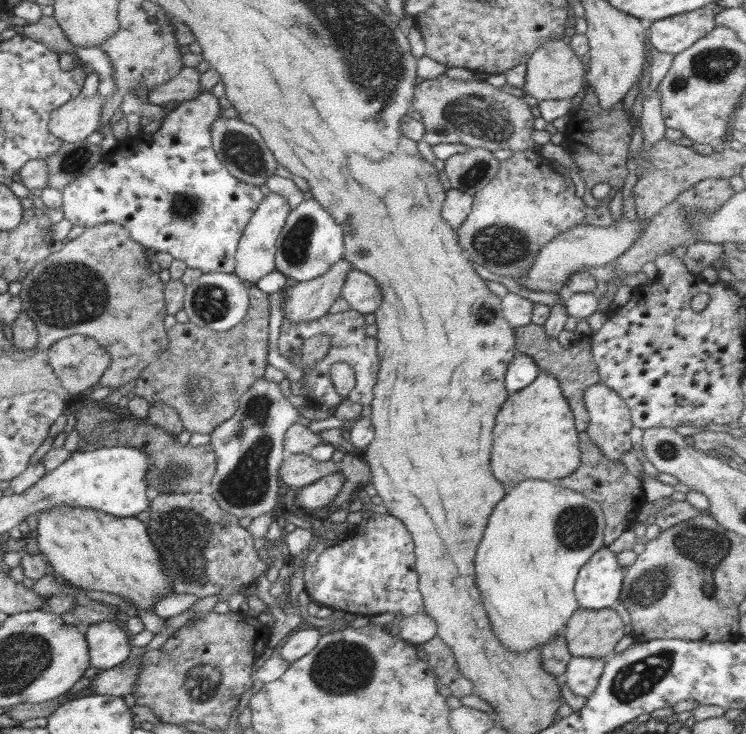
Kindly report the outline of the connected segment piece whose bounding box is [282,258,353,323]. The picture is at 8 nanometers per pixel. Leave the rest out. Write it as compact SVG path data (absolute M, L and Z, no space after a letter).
M340 259L332 264L330 269L318 278L299 282L296 286L292 286L290 290L286 290L286 300L282 304L284 312L284 320L291 322L309 322L316 320L320 316L329 314L335 300L340 297L340 292L344 288L344 282L348 278L348 272L353 269L352 263L348 259Z

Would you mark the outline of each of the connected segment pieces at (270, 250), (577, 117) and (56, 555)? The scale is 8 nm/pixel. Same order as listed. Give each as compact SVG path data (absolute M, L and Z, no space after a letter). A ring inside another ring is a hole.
M272 191L269 196L266 196L259 203L257 210L244 230L243 236L240 238L235 255L237 263L234 266L234 274L238 275L240 279L245 282L256 283L262 276L266 276L266 274L270 274L276 269L275 255L277 249L275 245L290 212L288 200L284 196L274 194Z
M592 87L587 88L579 108L572 112L570 122L567 124L565 134L566 149L569 151L572 162L576 164L577 173L580 174L586 185L586 193L583 202L591 208L607 206L613 196L620 191L626 178L628 178L628 145L632 142L634 134L634 115L624 109L624 101L618 101L612 109L603 109L598 103L598 95ZM606 183L612 190L606 199L596 200L592 195L592 184Z
M52 507L38 512L38 525L34 536L43 558L50 566L50 570L60 579L66 580L84 590L99 590L118 594L127 598L132 604L132 611L154 610L154 603L164 589L170 587L172 582L168 572L160 560L160 552L152 544L148 536L147 524L134 516L118 517L104 511L87 509L84 507Z

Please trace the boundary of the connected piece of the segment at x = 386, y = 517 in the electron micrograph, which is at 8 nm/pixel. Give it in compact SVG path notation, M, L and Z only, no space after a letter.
M375 509L352 532L347 533L346 539L324 548L314 565L305 566L304 591L311 601L317 602L320 606L328 606L334 611L343 610L345 613L352 612L370 618L377 614L394 613L395 616L406 617L424 612L424 599L418 590L414 542L402 520L383 509Z

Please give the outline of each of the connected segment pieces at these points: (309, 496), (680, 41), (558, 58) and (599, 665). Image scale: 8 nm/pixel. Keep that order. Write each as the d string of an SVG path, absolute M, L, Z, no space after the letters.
M341 471L322 476L320 480L300 487L295 494L296 502L300 508L308 508L308 510L324 508L336 498L345 481Z
M706 6L652 21L648 37L656 50L676 55L717 27L714 16L713 10Z
M564 39L546 41L530 56L526 63L524 92L538 100L570 99L580 92L584 82L584 64Z
M573 657L564 672L563 681L575 695L590 697L603 674L606 659Z

